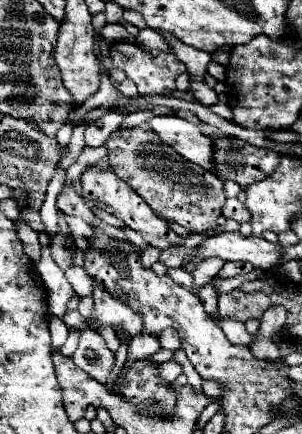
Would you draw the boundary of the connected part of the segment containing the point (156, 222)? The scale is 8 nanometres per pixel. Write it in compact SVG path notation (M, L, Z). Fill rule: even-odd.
M89 165L89 167L83 171L81 178L82 195L87 201L91 201L91 203L95 203L95 205L103 205L105 211L113 213L113 215L119 217L123 223L127 223L131 229L135 229L137 233L141 233L147 243L151 243L151 245L155 245L155 247L159 247L159 249L167 249L169 245L179 243L177 233L173 233L173 231L165 225L165 221L163 221L161 217L157 217L157 215L153 213L153 209L151 209L149 205L145 205L145 201L143 201L123 179L115 177L115 173L113 173L111 167L109 167L109 169L99 169L99 167L95 167L95 165Z

